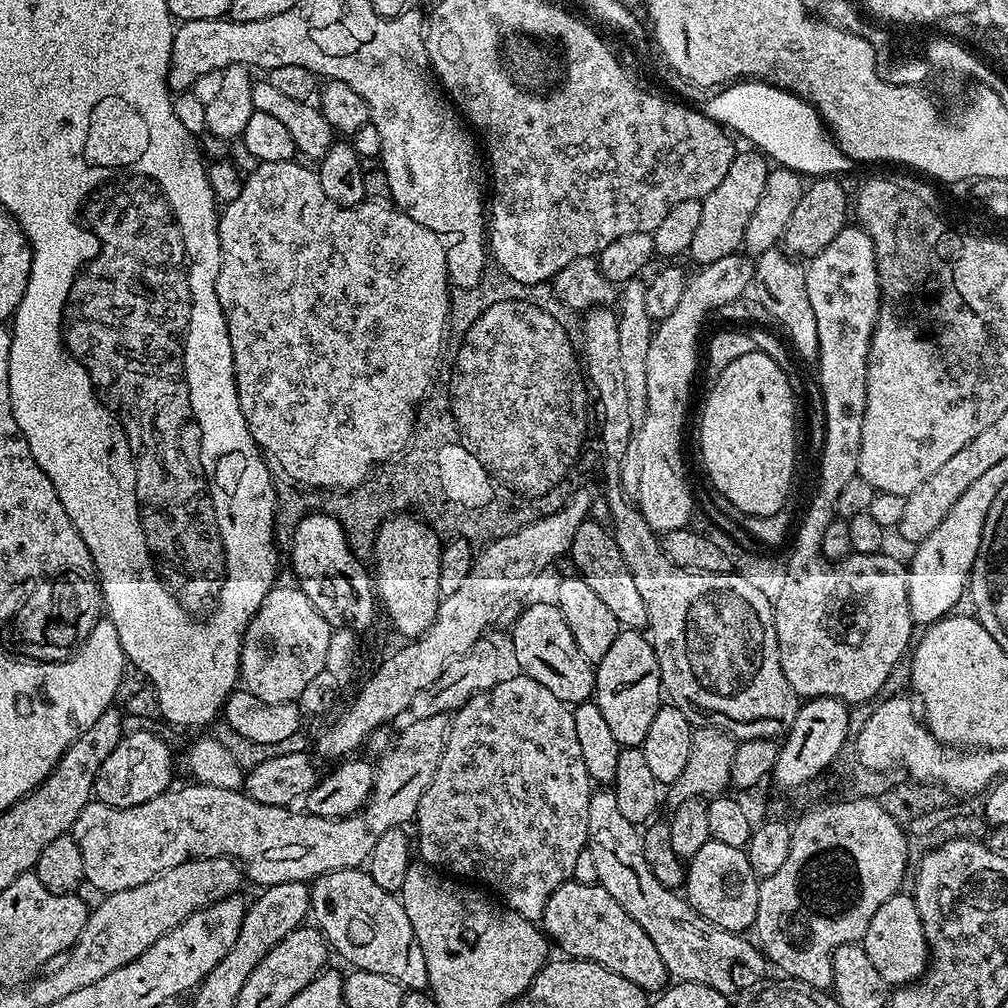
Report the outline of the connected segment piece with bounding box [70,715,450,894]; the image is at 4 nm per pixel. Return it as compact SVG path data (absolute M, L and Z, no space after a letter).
M447 715L408 722L401 730L400 737L397 740L395 737L391 747L381 755L385 756L380 764L378 760L375 765L376 784L364 807L354 816L339 816L336 820L314 816L304 810L291 812L291 807L279 804L263 804L252 800L243 790L222 790L222 786L195 782L188 782L185 788L177 787L158 794L158 798L150 798L150 802L129 808L90 802L82 814L78 814L70 829L71 836L78 842L78 850L82 850L84 879L89 885L92 883L100 894L121 892L142 886L166 869L202 856L226 856L239 862L243 875L247 879L249 876L259 886L295 880L311 882L326 872L361 867L374 850L374 842L378 842L386 830L404 828L407 820L408 823L415 821L418 802L422 802L422 794L426 794L426 786L430 786L444 753L449 723Z

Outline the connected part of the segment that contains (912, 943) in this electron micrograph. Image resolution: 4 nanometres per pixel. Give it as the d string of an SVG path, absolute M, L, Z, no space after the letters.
M901 890L886 902L882 902L882 906L878 906L877 913L870 920L870 926L866 926L866 934L862 941L862 947L866 954L870 954L874 968L890 986L903 986L919 980L930 963L930 949L924 933L924 922L915 899L906 893L907 891Z

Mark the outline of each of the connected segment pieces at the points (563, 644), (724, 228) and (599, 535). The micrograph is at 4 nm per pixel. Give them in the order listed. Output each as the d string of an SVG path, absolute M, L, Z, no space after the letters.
M555 603L532 604L517 618L512 628L512 652L520 663L519 671L534 678L534 682L542 682L542 686L546 686L554 698L569 706L593 699L596 691L593 661L583 656L562 610Z
M759 150L750 151L737 151L734 162L730 162L730 170L726 170L726 178L722 178L722 182L718 182L718 186L714 186L710 195L703 199L702 219L690 249L690 256L697 260L697 265L718 262L718 258L734 256L741 251L746 226L762 199L762 192L766 190L770 171L768 156Z
M595 518L582 521L578 526L578 534L574 534L570 560L576 563L575 571L606 602L621 626L628 630L640 630L647 625L646 602L642 602L642 594L638 594L638 586L634 583L634 574L630 574L622 558L622 550L618 550L618 542L605 525L603 528Z

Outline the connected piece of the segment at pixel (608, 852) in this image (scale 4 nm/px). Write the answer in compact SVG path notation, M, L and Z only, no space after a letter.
M611 790L593 791L592 801L588 807L588 842L586 847L590 854L594 854L594 866L598 869L598 883L612 897L646 934L650 934L650 942L662 954L662 962L666 964L669 975L683 983L697 983L710 986L720 993L732 996L737 988L752 983L764 970L765 955L755 943L747 940L747 935L728 932L719 928L697 912L683 895L677 894L673 889L662 886L658 878L654 878L654 870L650 870L650 862L646 862L644 853L644 838L637 825L626 822L626 818L618 810L618 798L614 798Z

